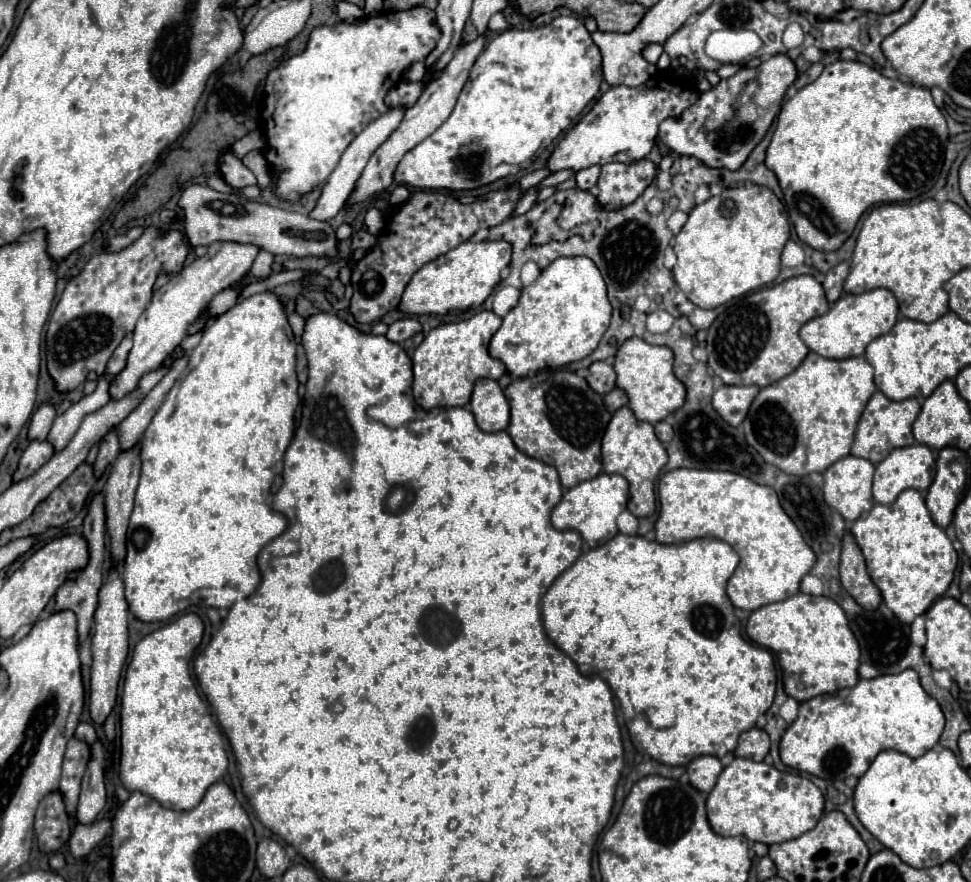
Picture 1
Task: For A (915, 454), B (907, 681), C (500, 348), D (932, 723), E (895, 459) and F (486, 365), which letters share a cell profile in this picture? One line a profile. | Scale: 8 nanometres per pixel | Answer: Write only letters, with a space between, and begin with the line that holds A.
A E
B D
C
F

